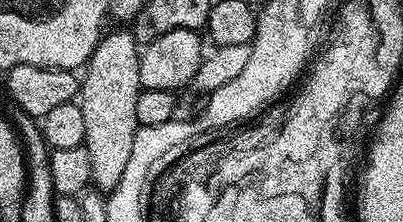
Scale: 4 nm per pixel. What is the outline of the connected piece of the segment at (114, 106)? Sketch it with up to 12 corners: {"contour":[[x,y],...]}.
{"contour":[[118,27],[80,77],[92,185],[120,183],[140,127],[140,46]]}

